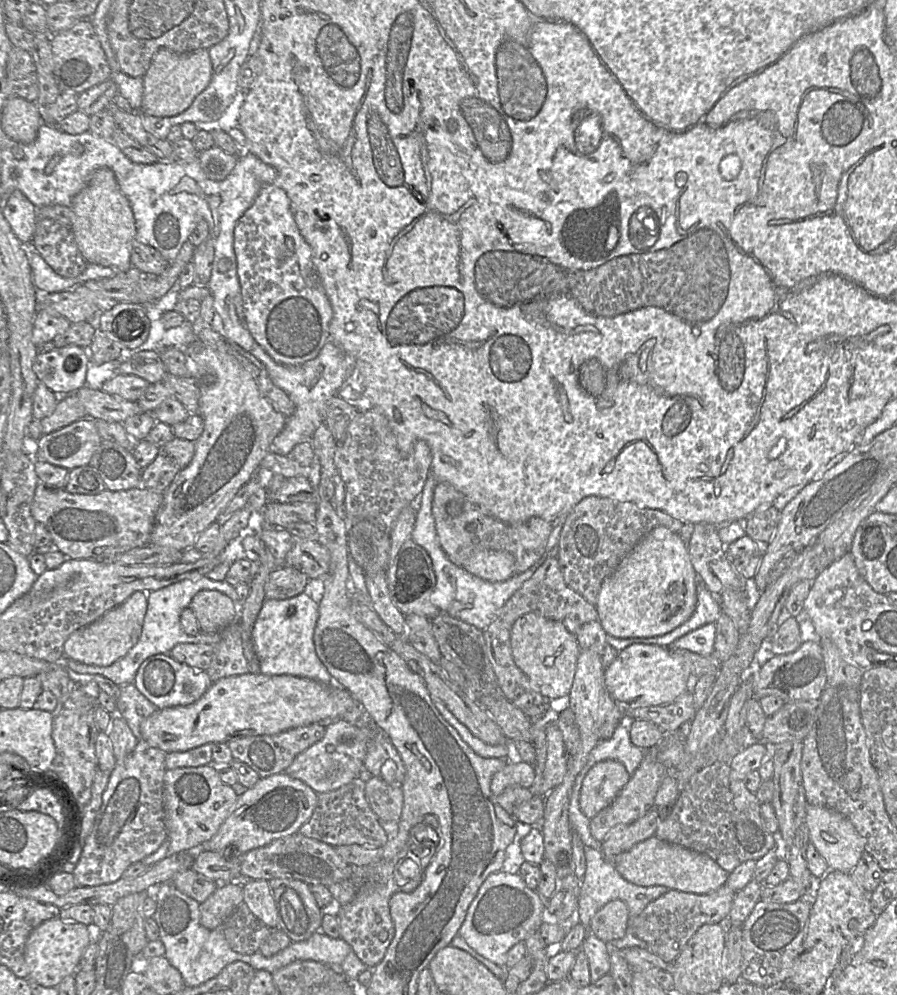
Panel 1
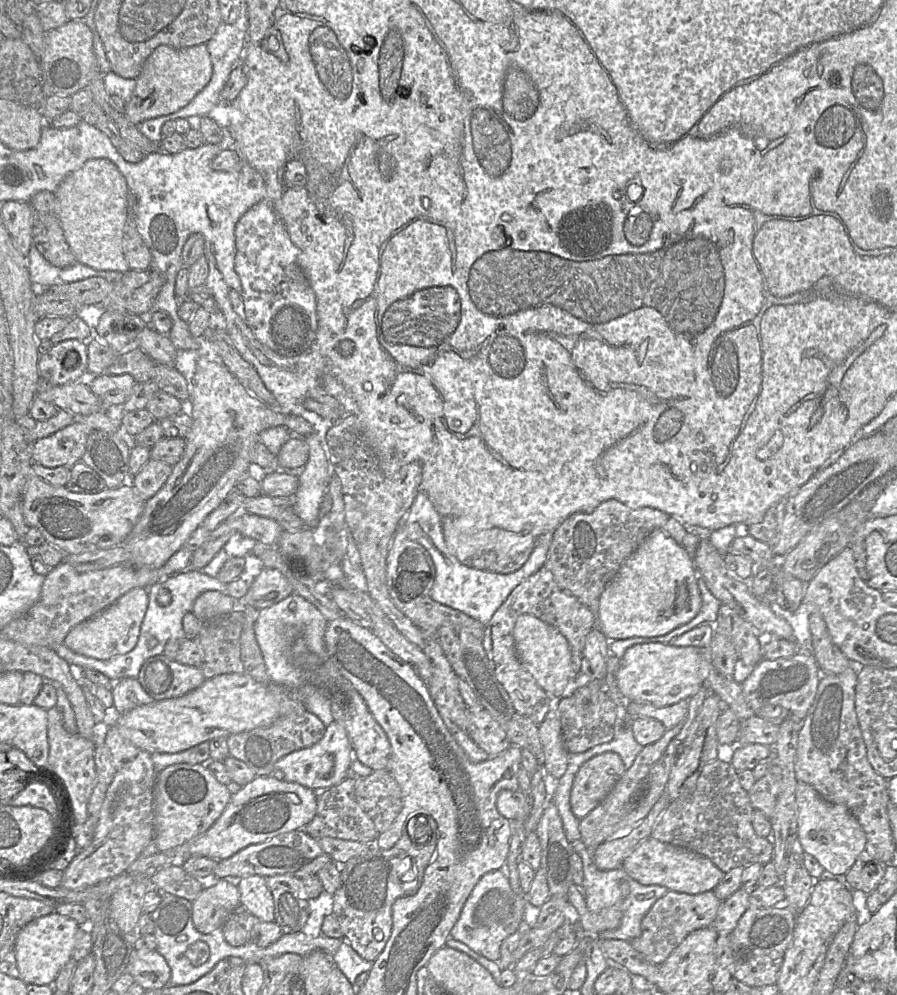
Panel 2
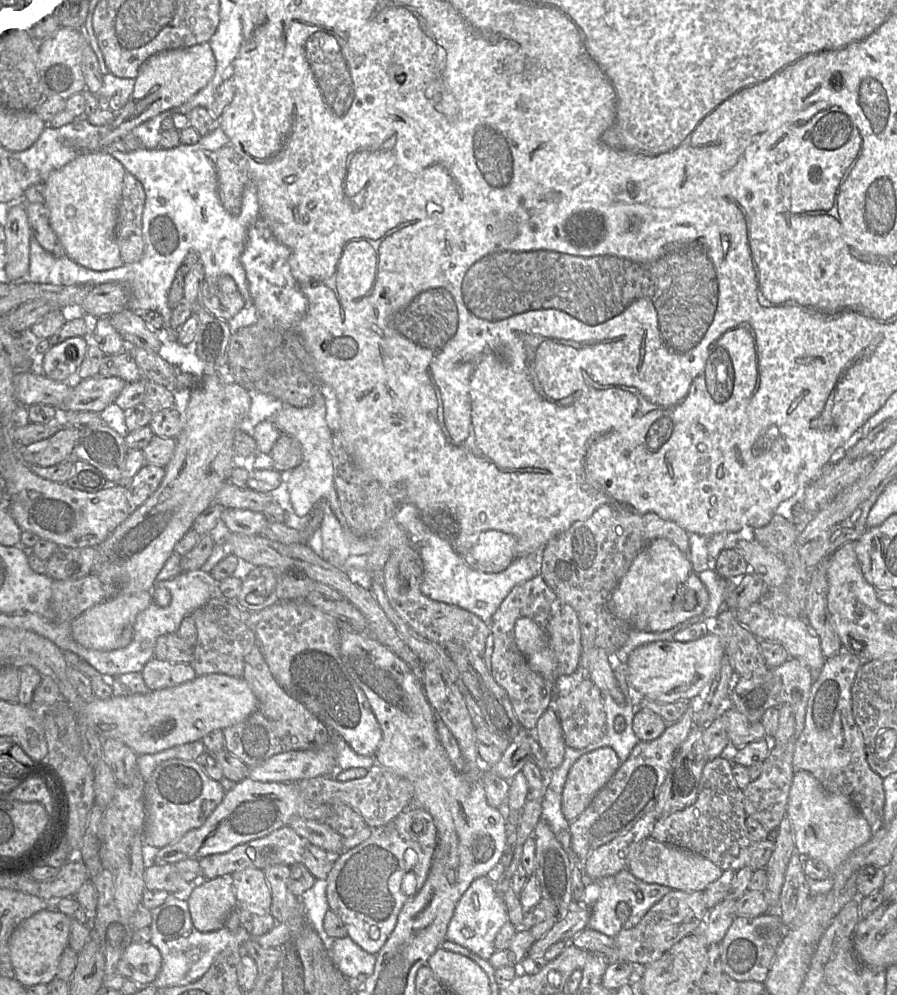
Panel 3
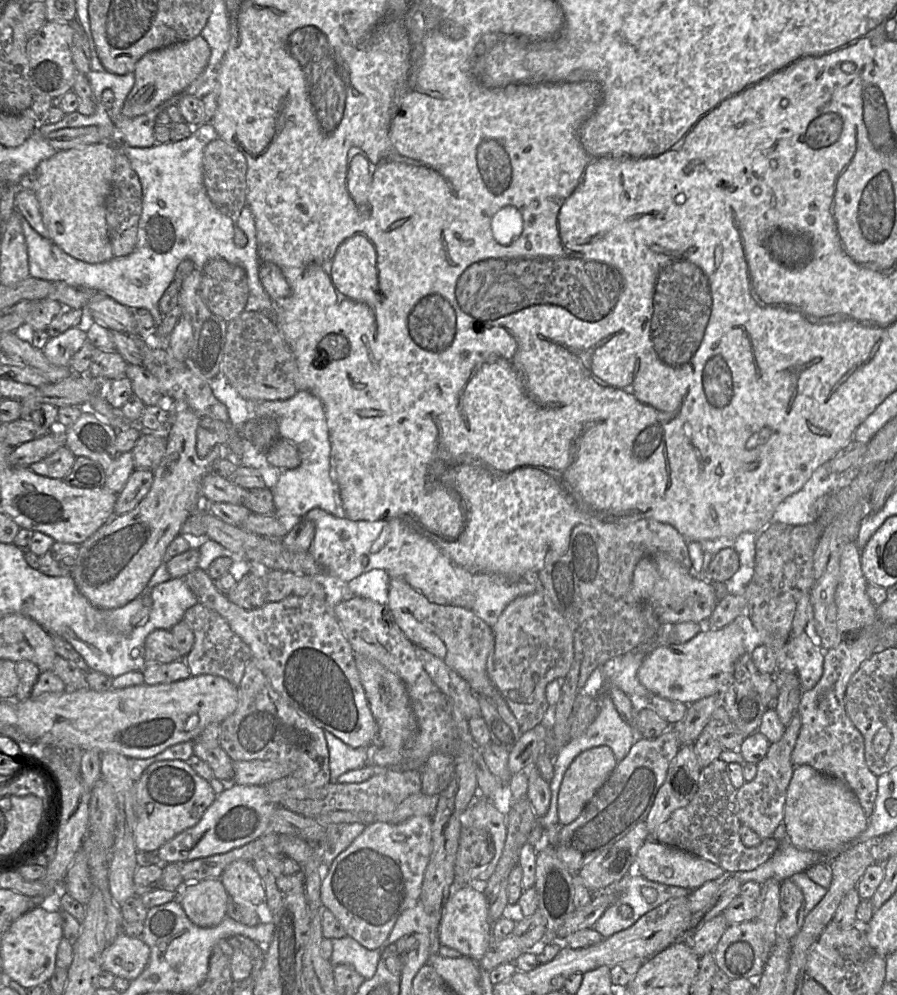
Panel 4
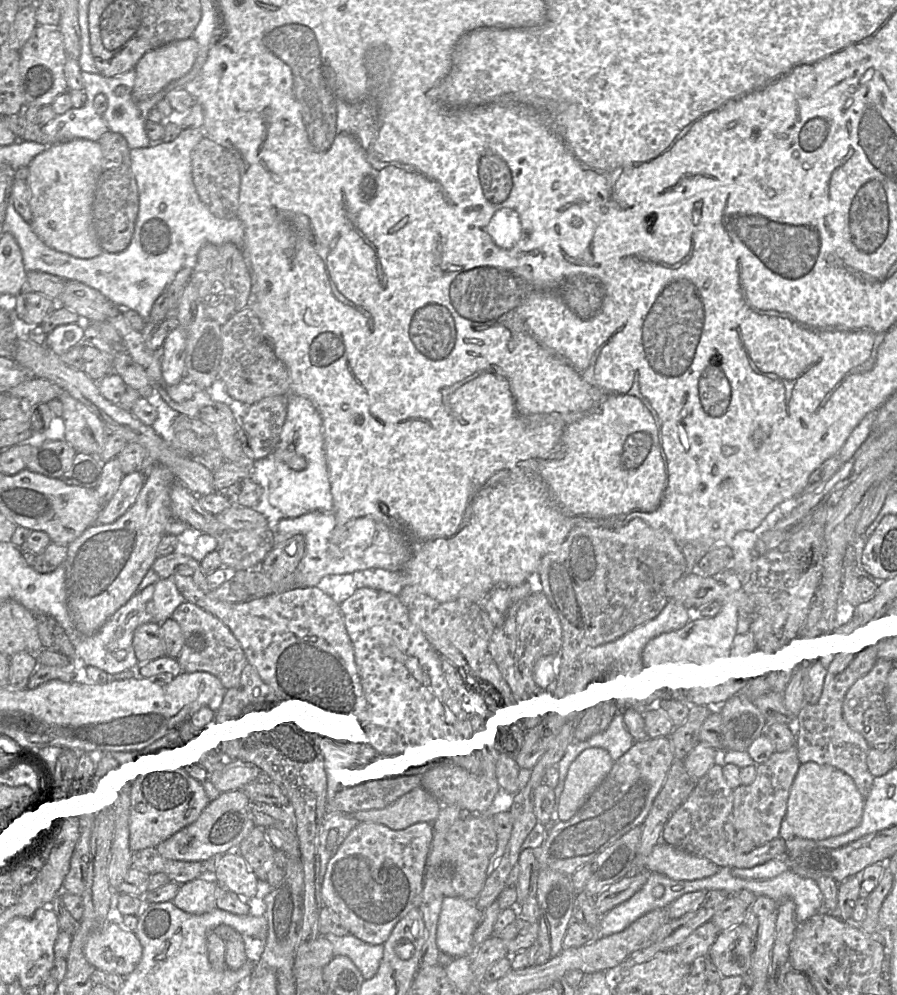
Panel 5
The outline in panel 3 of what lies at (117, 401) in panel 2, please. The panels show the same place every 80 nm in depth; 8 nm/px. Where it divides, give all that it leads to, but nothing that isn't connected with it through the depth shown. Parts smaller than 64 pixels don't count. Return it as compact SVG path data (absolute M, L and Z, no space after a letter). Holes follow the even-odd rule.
M101 375L82 379L72 386L69 396L61 407L55 407L59 413L69 411L91 411L99 413L114 401L123 390L126 382L119 377L103 377Z

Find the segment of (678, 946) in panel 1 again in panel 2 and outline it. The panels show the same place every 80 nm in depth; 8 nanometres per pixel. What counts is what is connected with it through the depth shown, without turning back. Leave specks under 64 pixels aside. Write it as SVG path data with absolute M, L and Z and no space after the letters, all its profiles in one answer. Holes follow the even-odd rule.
M669 890L656 900L641 921L641 935L630 941L635 950L659 965L694 930L712 926L721 904L713 891L687 894Z

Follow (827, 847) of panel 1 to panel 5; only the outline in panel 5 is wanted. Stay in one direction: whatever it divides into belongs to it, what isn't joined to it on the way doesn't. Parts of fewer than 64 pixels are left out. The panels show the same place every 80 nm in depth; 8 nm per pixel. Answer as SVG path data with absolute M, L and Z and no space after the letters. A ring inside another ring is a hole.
M810 761L799 765L789 790L784 818L792 827L795 837L823 840L842 835L858 826L862 818L863 808L864 798L848 774L833 766Z

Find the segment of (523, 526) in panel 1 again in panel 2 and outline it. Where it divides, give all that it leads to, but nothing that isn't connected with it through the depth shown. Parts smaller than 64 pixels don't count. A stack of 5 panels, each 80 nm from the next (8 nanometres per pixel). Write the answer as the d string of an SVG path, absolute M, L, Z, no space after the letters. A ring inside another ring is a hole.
M452 517L441 519L449 551L464 565L481 571L509 574L520 569L532 553L537 538L530 533L517 533L501 528L483 529L476 533L461 531L460 522Z

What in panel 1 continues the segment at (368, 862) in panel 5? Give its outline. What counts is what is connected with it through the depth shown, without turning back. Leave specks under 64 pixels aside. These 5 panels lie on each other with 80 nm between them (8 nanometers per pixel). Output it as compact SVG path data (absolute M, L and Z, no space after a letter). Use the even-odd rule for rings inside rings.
M417 824L411 829L406 846L393 859L381 859L376 863L365 866L352 865L349 880L355 888L355 896L351 902L341 905L337 913L340 938L351 947L356 956L370 969L377 966L383 959L394 937L394 924L389 910L391 896L396 892L414 890L422 879L424 869L435 855L433 854L434 844L439 842L439 836L433 829L427 826L429 830L428 837L431 841L423 842L423 844L429 843L431 846L423 851L416 835L413 835L423 824Z

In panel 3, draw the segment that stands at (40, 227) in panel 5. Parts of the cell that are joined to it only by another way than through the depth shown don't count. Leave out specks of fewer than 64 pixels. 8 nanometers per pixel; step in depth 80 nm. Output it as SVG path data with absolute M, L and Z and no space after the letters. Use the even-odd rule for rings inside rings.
M105 150L86 152L59 169L53 170L44 184L44 205L49 211L49 222L66 255L74 262L95 271L121 267L123 262L116 240L118 206L122 197L125 168Z

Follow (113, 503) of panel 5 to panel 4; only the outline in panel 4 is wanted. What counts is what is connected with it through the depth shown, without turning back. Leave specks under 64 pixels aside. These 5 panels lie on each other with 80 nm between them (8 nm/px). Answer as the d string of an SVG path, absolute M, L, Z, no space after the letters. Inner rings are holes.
M135 469L123 489L117 494L114 513L116 516L133 510L149 492L153 483L153 470Z

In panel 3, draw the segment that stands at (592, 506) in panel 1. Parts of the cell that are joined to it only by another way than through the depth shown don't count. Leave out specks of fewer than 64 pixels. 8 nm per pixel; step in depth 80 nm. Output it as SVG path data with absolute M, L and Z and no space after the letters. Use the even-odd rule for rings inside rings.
M600 506L590 518L573 523L541 550L540 575L549 588L577 613L581 631L581 656L593 648L615 653L634 630L609 610L609 599L637 554L651 541L666 538L690 560L688 532L656 513L636 514L625 507Z

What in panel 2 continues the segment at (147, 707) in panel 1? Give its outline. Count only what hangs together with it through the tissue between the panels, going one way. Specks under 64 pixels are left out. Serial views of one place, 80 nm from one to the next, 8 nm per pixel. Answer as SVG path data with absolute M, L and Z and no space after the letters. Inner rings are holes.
M137 678L114 681L111 692L114 709L118 714L125 714L138 706L148 705L155 701L145 692Z

